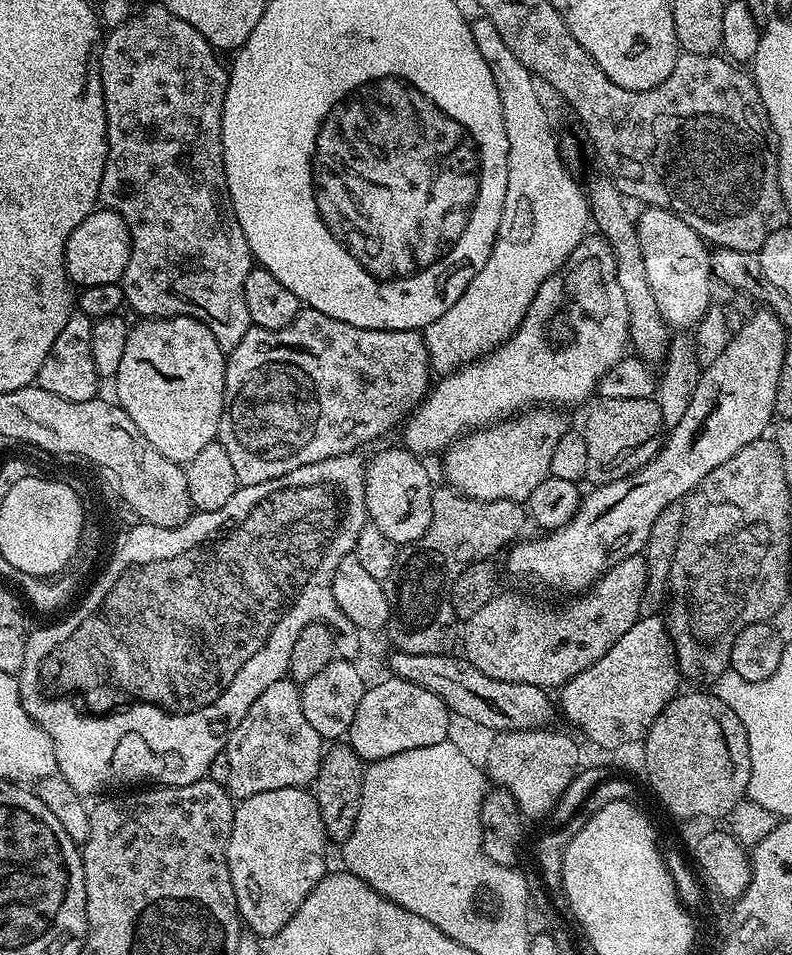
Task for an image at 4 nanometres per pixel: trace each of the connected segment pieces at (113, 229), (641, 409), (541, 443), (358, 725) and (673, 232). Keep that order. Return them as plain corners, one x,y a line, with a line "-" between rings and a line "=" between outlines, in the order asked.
97,207
96,211
82,218
78,226
74,226
66,242
64,265
68,271
68,278
73,285
80,288
120,284
124,279
126,262
130,262
131,249
132,239
124,219
110,208
=
614,398
601,399
599,403
589,410
582,425
586,438
586,480
592,486
621,480
650,463
660,451
666,432
664,415
655,399
=
536,406
498,424
477,428
453,440
443,453
444,476
449,485
475,500
527,502
530,493
550,475
550,457
558,438
569,431
563,411
=
389,675
388,680
380,680
376,685
365,687
362,702
358,702
358,710
354,713
354,722
350,726
346,740
351,744
361,760
371,762
390,758
394,754
402,754
406,750
414,750
422,746
438,746
449,739
448,731
452,728
453,713
448,711
446,702
438,698
430,690
418,686
409,680
=
651,206
645,207
643,211
640,220
638,216
635,221
635,226
642,242
646,278
650,282
650,290
654,290
654,302
658,302
658,310
669,329
691,329
713,303
714,280
709,245
690,226
686,226
678,214

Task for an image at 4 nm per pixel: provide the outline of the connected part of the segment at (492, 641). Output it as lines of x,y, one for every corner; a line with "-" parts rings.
643,555
631,556
618,562
604,573
587,592
577,595
561,612
555,612
544,604
535,604
516,592
501,591
493,600
486,602
478,614
467,617
464,624
464,649
462,655
482,674
498,678
502,682
533,684
545,690
559,690
570,678
582,674
586,666
594,666
641,619
639,603
646,587
647,572

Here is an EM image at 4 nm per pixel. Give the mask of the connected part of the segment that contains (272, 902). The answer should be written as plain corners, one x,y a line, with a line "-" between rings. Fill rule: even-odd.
308,788
266,790
239,801
232,813
234,822
228,843
228,865
230,882
234,882
236,908
247,931
257,938
271,938
286,926
286,922
290,922
290,918
294,918
294,914
298,914
298,906
306,902
310,890
314,890
326,874
324,847
329,847
330,841
324,834
322,814
315,795
310,794

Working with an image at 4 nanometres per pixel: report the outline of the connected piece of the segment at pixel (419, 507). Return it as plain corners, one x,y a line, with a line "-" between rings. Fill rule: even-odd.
403,446
388,448
367,461
364,469
364,501
371,524
378,526
390,542
398,546
412,544
430,526
432,517
432,490
434,481
428,477
428,468
417,453

